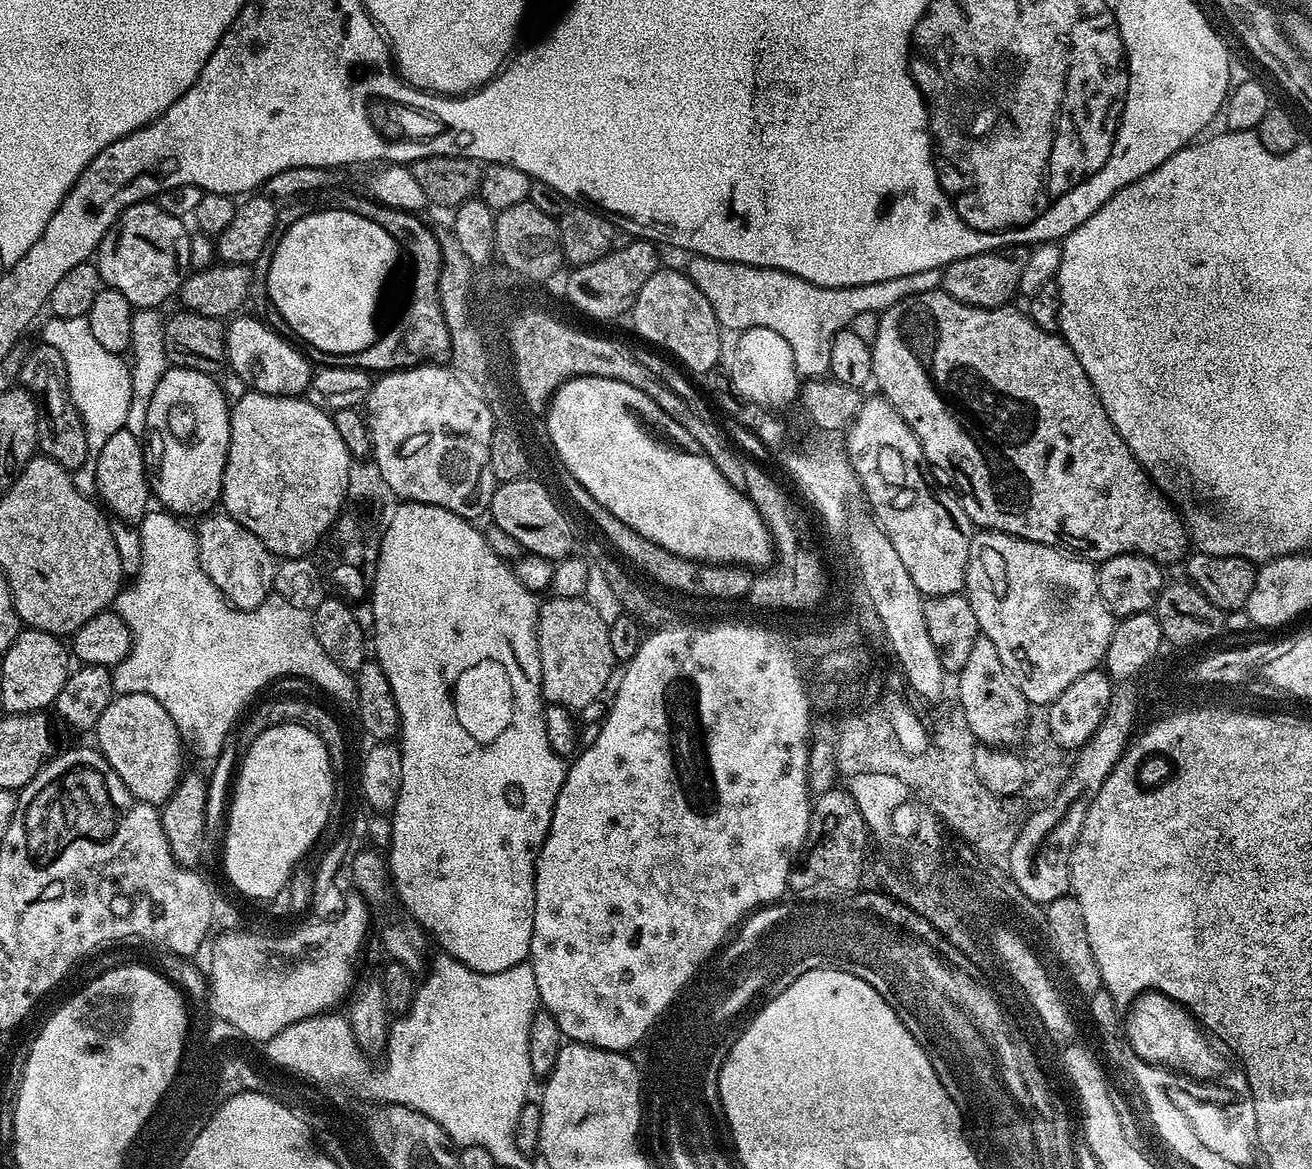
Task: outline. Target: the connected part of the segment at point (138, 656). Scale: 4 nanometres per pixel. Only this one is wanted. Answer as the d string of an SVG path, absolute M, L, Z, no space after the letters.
M149 510L144 515L143 520L138 525L140 541L142 542L142 566L136 571L135 576L131 577L129 586L121 587L114 601L114 611L120 616L122 622L129 628L129 634L132 636L132 646L126 654L123 661L112 668L112 686L113 688L120 684L120 690L124 684L128 684L128 691L125 694L150 694L150 698L158 698L162 702L162 707L170 718L174 718L174 726L180 731L181 737L187 740L187 743L196 747L196 752L202 759L208 762L215 761L222 750L223 743L230 739L232 727L236 724L236 719L240 716L240 711L244 708L244 703L255 694L259 688L267 686L271 680L276 680L279 676L301 676L304 680L309 680L312 684L317 684L328 696L333 696L342 703L351 705L356 698L356 681L353 673L346 671L341 666L335 665L330 660L322 646L318 644L318 639L312 633L312 621L309 613L302 609L296 609L282 597L272 594L264 600L256 609L241 611L238 608L230 606L218 586L210 580L205 574L203 567L199 562L198 546L196 545L195 531L187 528L183 519L177 518L167 510Z

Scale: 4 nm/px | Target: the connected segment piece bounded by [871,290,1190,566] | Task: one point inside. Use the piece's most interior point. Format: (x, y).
(1001, 405)

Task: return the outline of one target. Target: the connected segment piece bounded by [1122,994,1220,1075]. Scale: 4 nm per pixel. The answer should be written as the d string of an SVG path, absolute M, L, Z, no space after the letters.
M1145 996L1136 1004L1136 1012L1132 1012L1132 1020L1122 1020L1125 1032L1132 1032L1128 1044L1136 1044L1136 1052L1140 1056L1148 1056L1148 1060L1168 1060L1168 1064L1180 1064L1180 1068L1188 1068L1197 1075L1211 1075L1216 1067L1220 1068L1220 1060L1208 1052L1208 1044L1200 1040L1200 1032L1188 1024L1188 1016L1180 1012L1180 1004L1168 1004L1164 996Z

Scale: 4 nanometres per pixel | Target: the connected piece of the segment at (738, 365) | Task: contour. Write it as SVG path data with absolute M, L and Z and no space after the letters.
M752 327L737 335L732 368L731 387L745 401L762 405L767 410L784 408L799 397L800 375L796 366L793 348L786 338L769 327Z

